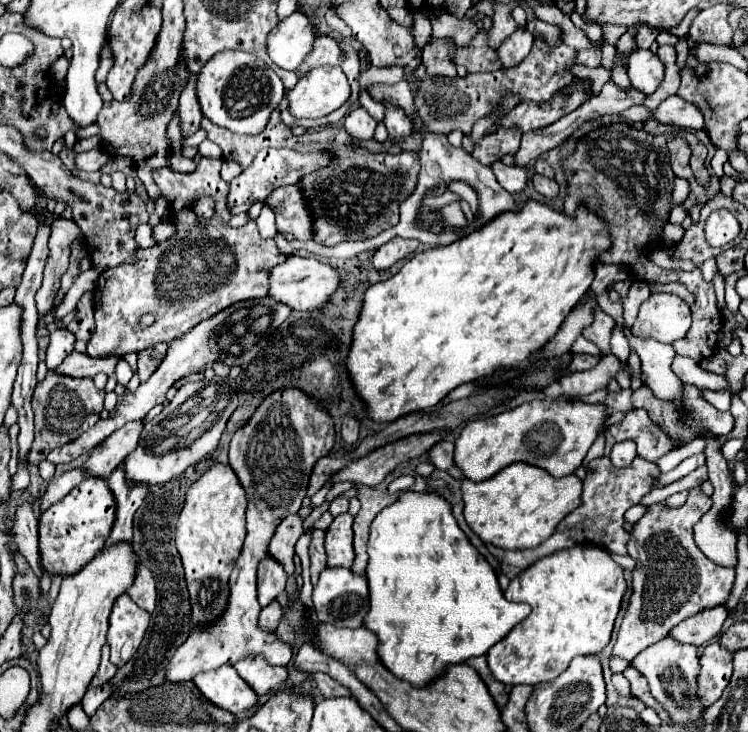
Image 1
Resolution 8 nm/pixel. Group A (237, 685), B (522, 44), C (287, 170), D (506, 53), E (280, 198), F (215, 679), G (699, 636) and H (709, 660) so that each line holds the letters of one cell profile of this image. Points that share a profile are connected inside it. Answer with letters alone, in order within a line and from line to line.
A F
B D
C
E
G
H

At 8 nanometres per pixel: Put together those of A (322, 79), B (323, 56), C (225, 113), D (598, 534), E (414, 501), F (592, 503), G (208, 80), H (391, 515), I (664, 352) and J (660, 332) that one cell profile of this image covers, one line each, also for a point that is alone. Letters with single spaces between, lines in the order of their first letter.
A
B
C G
D F
E H
I
J

